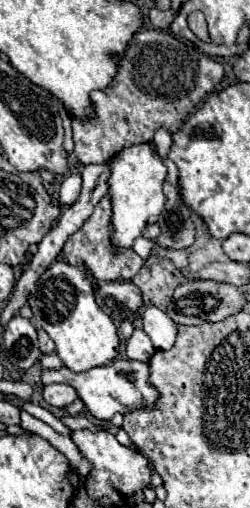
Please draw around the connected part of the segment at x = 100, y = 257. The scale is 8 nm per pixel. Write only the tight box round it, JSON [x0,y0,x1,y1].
[64,197,142,281]

